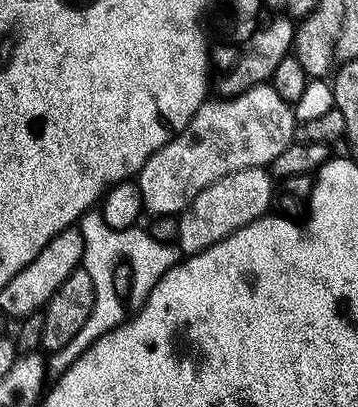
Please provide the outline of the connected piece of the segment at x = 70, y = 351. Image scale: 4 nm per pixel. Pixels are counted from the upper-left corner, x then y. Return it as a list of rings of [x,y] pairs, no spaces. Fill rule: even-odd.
[[[96,210],[85,213],[80,218],[78,228],[83,236],[82,268],[89,273],[90,280],[94,283],[94,305],[85,323],[82,324],[81,331],[70,340],[69,344],[66,344],[66,348],[53,351],[47,357],[47,367],[54,374],[65,371],[86,348],[94,344],[95,340],[100,339],[106,332],[112,331],[126,320],[122,294],[114,287],[114,268],[119,263],[127,262],[131,268],[132,279],[129,293],[132,298],[130,302],[133,305],[132,308],[137,310],[143,306],[158,280],[180,260],[179,249],[173,243],[158,242],[145,229],[138,226],[130,229],[112,229]]]

